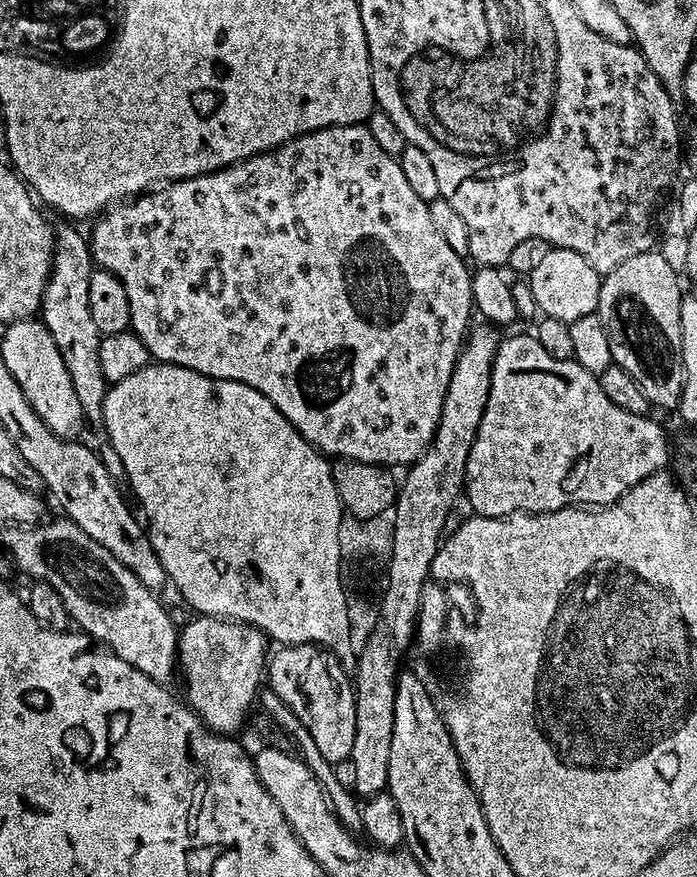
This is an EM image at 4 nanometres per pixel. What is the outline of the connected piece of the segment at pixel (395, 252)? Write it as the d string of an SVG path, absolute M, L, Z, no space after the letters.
M339 124L333 128L319 128L317 132L307 132L305 136L294 138L277 148L271 148L268 152L259 152L245 160L239 160L217 172L207 172L194 178L174 180L155 190L149 190L127 202L117 202L104 209L95 217L96 225L90 232L90 247L93 261L103 271L114 274L126 286L126 298L130 302L130 328L142 342L146 342L146 350L153 361L161 364L176 364L180 368L189 368L203 376L213 376L216 380L233 380L242 382L251 388L257 388L270 402L274 402L277 408L287 420L295 426L307 439L313 448L332 458L357 460L358 462L370 462L371 464L404 464L408 466L419 459L427 450L428 444L435 437L436 427L439 426L439 416L444 412L444 399L448 397L448 384L452 381L452 372L456 369L456 361L461 355L460 343L464 340L464 331L468 328L468 319L474 316L472 302L472 277L470 268L467 268L465 257L454 254L446 238L434 230L434 222L430 222L430 214L426 201L414 194L410 182L406 182L406 174L402 174L402 166L397 157L386 154L378 142L374 142L374 134L364 124Z

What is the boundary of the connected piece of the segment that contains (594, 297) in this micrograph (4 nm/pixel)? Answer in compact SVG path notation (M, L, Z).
M555 246L549 247L546 258L542 258L541 264L534 266L530 274L537 309L552 320L561 320L564 326L572 324L574 318L582 318L599 309L601 279L601 273L596 272L582 254Z

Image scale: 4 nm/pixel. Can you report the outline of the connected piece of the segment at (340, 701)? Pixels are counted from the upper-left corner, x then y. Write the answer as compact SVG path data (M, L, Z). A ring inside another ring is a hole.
M286 644L277 647L266 664L266 684L275 696L286 702L290 710L294 710L294 714L306 726L310 738L314 738L322 758L334 766L340 766L340 763L349 759L354 745L356 689L353 681L343 672L340 661L327 648L318 644Z

